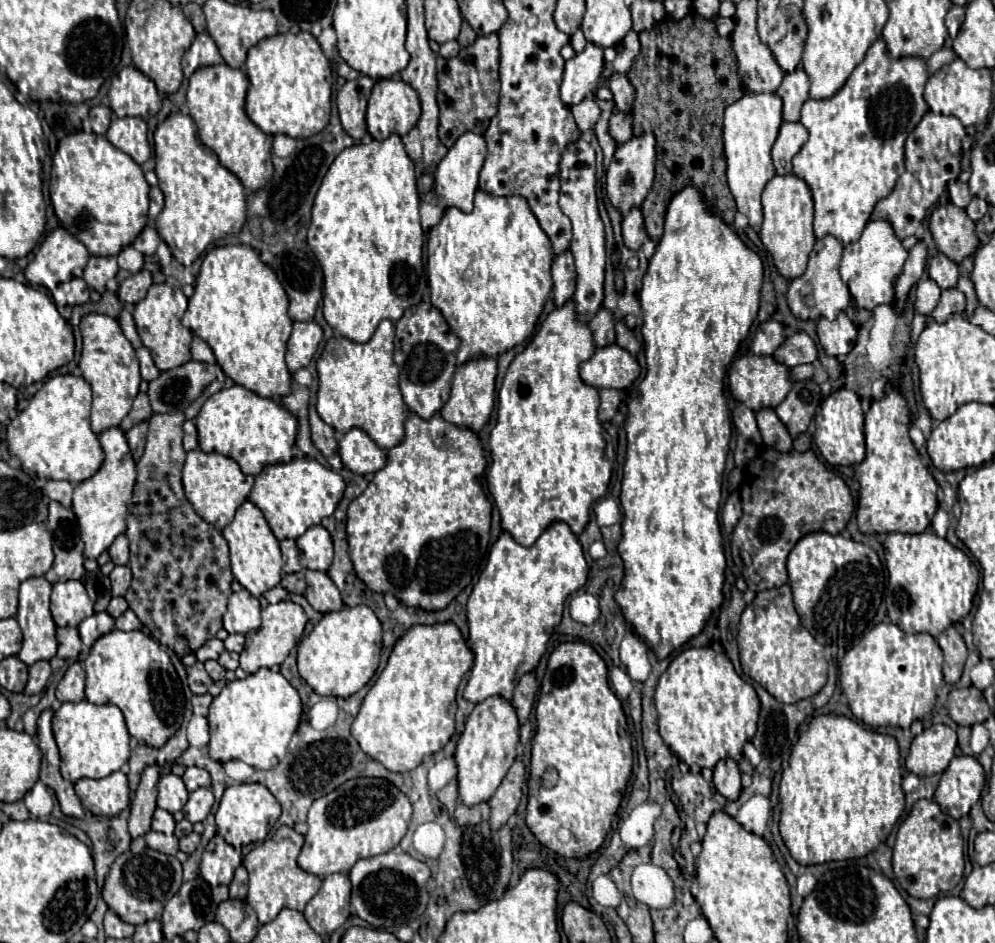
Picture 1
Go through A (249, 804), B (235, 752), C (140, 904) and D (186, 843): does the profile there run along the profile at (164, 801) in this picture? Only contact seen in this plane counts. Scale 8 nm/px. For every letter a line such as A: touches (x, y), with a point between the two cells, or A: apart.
A: apart
B: apart
C: apart
D: apart

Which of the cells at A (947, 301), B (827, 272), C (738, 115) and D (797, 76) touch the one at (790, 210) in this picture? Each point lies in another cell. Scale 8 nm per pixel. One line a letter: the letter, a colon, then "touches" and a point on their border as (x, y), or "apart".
A: apart
B: touches (807, 262)
C: touches (761, 202)
D: apart

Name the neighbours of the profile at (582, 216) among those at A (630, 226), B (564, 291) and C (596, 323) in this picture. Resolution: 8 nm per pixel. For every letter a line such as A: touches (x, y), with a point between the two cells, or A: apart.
A: apart
B: touches (575, 271)
C: touches (595, 312)

